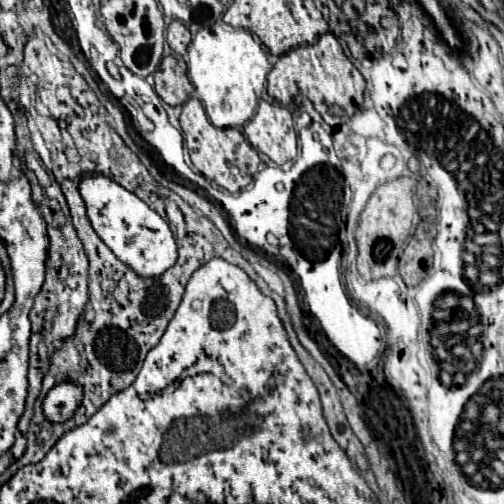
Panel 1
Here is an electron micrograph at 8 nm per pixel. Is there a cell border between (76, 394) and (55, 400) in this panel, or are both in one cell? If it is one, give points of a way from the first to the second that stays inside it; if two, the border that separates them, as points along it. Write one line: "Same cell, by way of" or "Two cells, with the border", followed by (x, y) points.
Same cell, by way of (65, 395)

